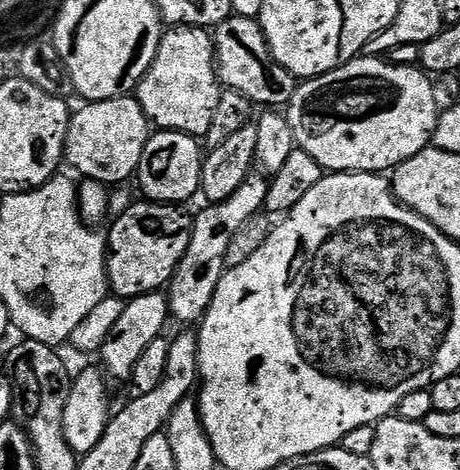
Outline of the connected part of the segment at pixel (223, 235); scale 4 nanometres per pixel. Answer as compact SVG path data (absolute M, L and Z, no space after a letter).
M250 173L238 189L226 200L211 202L202 212L194 215L192 241L188 241L188 249L174 270L174 278L168 284L168 298L171 316L182 325L194 325L206 314L208 305L216 293L216 285L220 285L222 276L227 270L225 254L233 235L244 221L259 214L266 206L267 176L262 173Z

